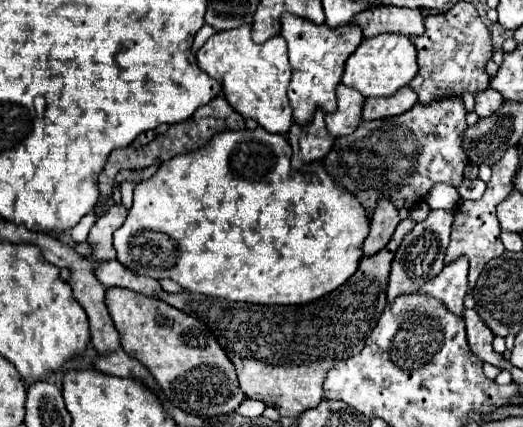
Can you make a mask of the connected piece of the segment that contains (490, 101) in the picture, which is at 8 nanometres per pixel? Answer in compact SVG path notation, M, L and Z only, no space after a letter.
M492 87L476 93L474 97L476 97L476 107L474 107L474 111L478 113L478 117L488 117L488 115L492 115L492 113L502 105L502 101L504 101L504 99L500 97L500 93L496 93Z

